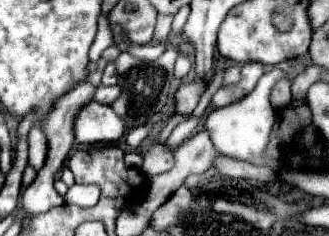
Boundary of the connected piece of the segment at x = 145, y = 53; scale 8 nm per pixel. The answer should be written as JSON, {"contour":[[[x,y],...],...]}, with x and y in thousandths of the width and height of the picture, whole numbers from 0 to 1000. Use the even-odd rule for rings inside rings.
{"contour":[[[498,178],[498,186],[474,186],[474,195],[462,195],[462,186],[438,186],[438,195],[395,195],[389,203],[389,220],[407,237],[407,246],[426,246],[426,254],[444,254],[444,263],[462,263],[462,254],[474,254],[505,203],[511,203],[517,186],[511,178]]]}

